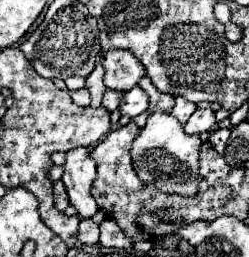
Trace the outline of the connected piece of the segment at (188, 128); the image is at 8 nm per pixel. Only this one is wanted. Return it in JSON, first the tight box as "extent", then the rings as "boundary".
{"extent":[185,108,215,134],"boundary":[[[211,108],[207,110],[195,110],[195,114],[187,120],[185,124],[185,132],[187,134],[201,134],[201,132],[207,132],[211,130],[211,126],[215,124],[215,114]]]}

